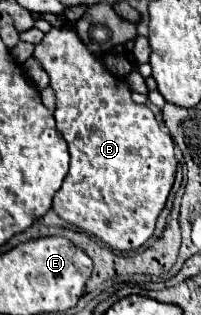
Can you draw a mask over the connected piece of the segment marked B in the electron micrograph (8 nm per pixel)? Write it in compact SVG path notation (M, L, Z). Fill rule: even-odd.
M51 27L43 41L35 45L33 57L41 63L49 75L49 87L55 91L57 131L69 145L71 167L61 185L61 191L53 197L53 211L67 223L81 231L101 239L115 251L139 249L155 231L155 221L165 207L167 195L175 181L175 145L171 135L157 123L153 111L147 105L137 105L131 99L127 83L111 75L103 63L79 41L71 27Z

